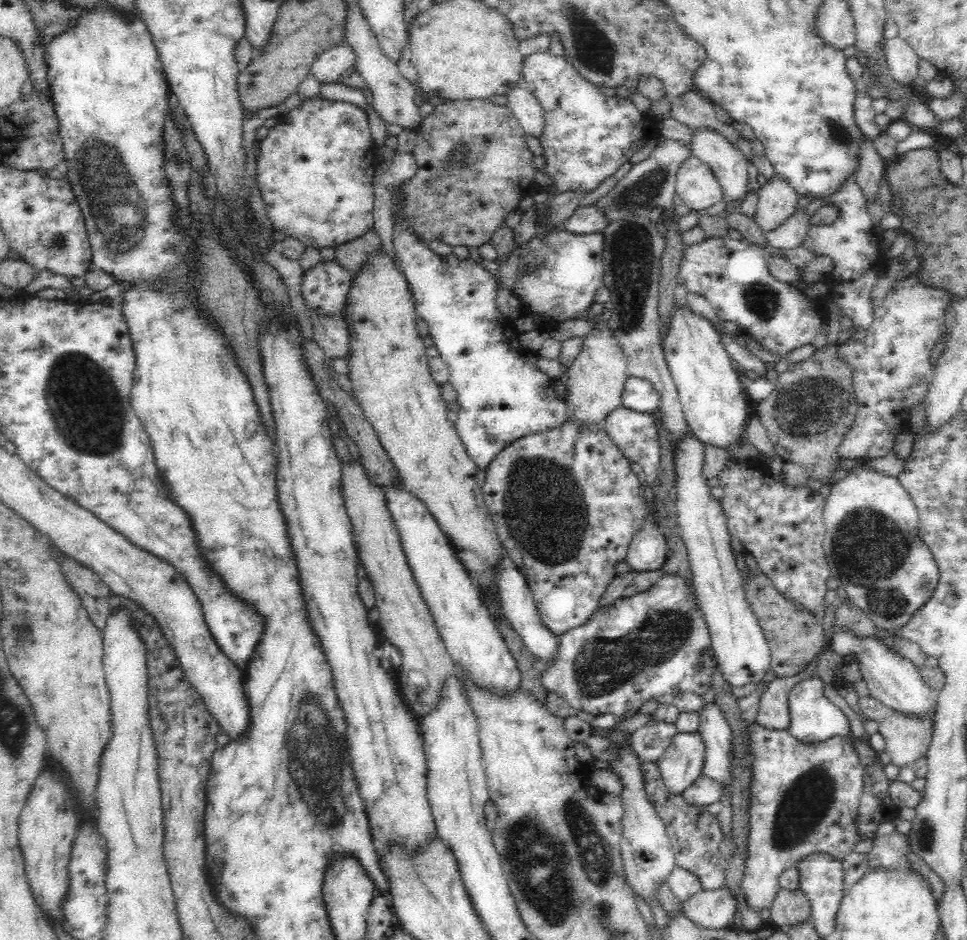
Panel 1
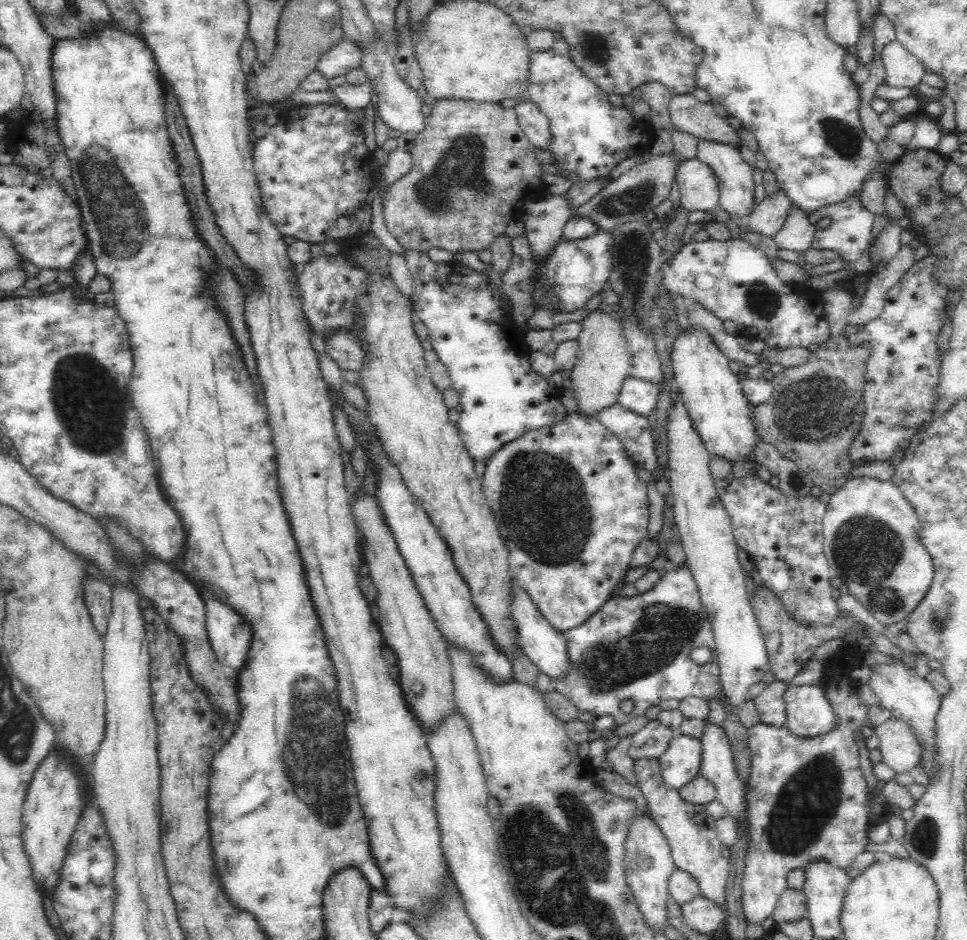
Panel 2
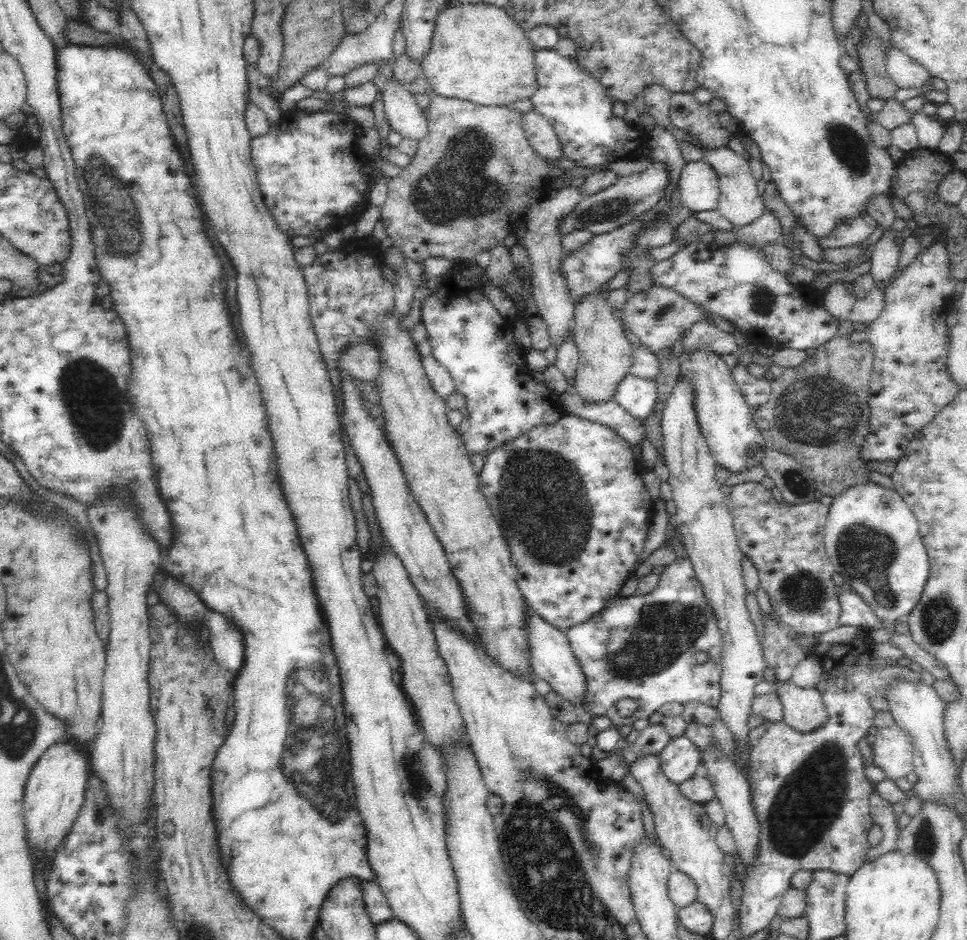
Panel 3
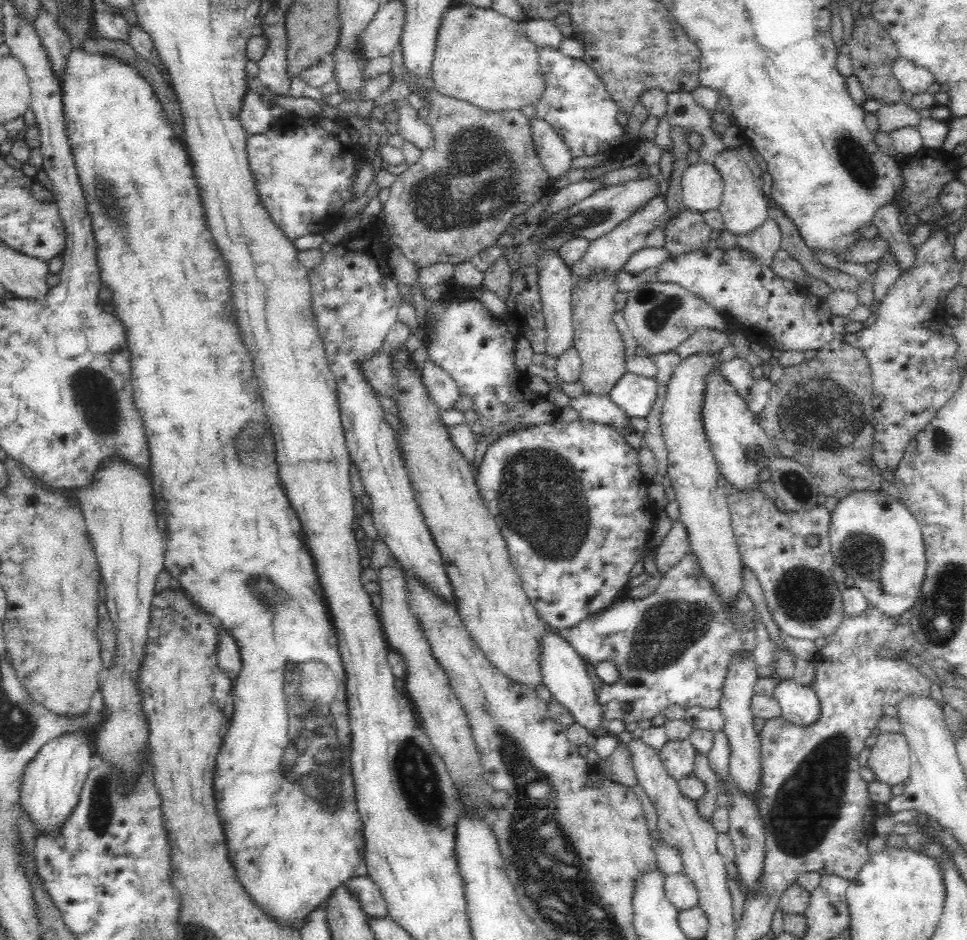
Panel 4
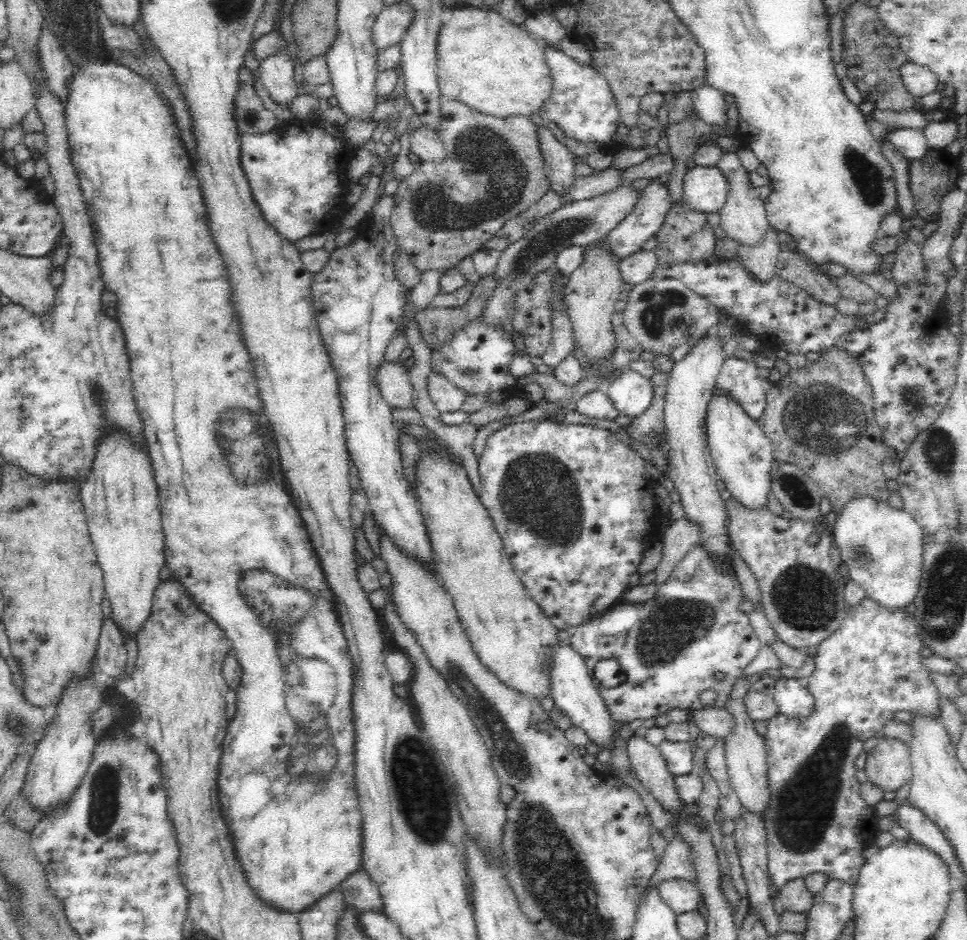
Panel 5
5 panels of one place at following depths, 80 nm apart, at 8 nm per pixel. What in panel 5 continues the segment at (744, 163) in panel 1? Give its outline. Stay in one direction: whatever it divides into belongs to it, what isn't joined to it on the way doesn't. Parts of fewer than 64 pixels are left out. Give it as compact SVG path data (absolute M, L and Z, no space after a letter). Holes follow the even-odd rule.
M724 152L718 161L717 167L724 173L728 181L728 194L724 206L719 210L721 215L721 227L725 231L725 236L734 239L746 247L759 245L769 229L766 211L764 208L765 201L758 197L759 191L748 179L748 171L744 169L737 152Z

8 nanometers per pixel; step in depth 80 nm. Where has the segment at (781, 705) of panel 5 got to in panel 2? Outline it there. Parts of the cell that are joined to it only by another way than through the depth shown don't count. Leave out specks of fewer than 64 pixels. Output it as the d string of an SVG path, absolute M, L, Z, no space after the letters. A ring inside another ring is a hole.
M790 684L784 690L783 699L786 711L785 725L796 736L822 736L838 724L838 719L819 684Z

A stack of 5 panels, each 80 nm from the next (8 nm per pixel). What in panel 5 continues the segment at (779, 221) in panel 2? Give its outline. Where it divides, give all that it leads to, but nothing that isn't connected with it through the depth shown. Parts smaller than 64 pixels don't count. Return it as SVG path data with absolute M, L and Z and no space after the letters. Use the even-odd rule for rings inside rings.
M769 228L759 245L746 247L741 244L737 248L736 261L761 284L768 284L770 278L776 277L777 256L781 251L779 235Z

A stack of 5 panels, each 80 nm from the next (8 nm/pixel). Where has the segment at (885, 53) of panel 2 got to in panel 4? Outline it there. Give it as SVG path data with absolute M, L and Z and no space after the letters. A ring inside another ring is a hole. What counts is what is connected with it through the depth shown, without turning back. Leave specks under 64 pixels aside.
M902 57L894 61L894 77L898 79L900 86L912 95L926 92L935 84L932 72Z

